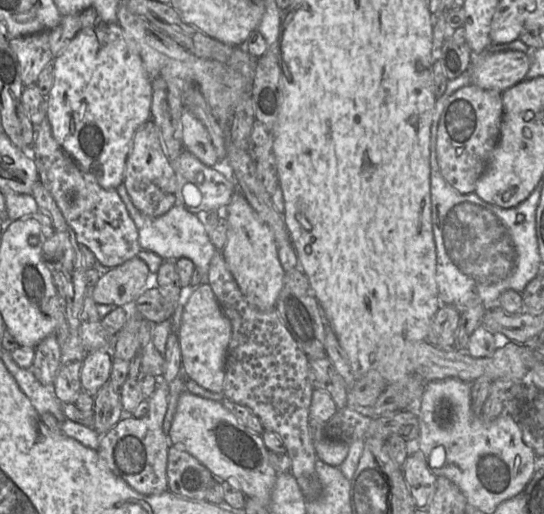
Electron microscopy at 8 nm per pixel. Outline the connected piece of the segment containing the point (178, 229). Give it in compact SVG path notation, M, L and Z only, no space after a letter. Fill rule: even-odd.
M123 183L116 188L116 191L138 229L141 249L152 251L164 260L190 259L199 273L199 282L208 284L210 261L218 250L210 241L205 225L197 215L188 211L184 206L175 205L162 216L150 217L134 206Z

